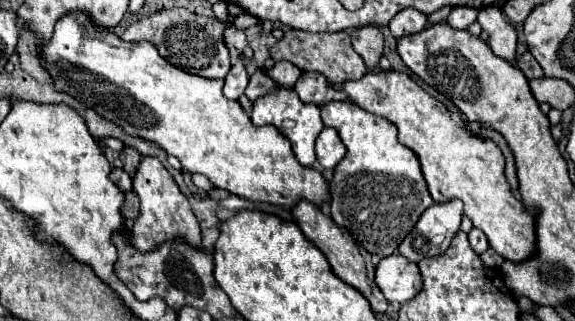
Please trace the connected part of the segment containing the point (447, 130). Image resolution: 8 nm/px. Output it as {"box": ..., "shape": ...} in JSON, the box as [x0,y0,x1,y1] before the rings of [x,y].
{"box":[335,71,535,261],"shape":[[[369,71],[357,81],[335,83],[335,89],[345,91],[349,101],[361,109],[387,117],[397,125],[399,143],[413,149],[419,157],[433,201],[445,203],[453,197],[461,199],[465,203],[465,217],[487,235],[491,249],[511,261],[529,257],[535,245],[535,221],[509,189],[503,175],[503,153],[493,141],[471,135],[461,113],[449,111],[441,101],[425,93],[407,73],[399,71]]]}

